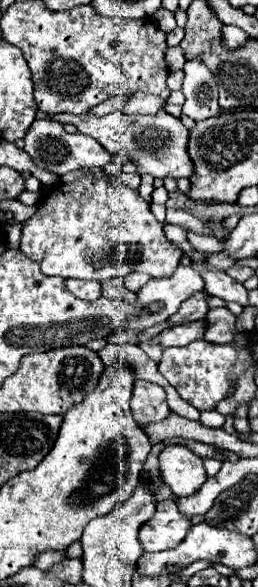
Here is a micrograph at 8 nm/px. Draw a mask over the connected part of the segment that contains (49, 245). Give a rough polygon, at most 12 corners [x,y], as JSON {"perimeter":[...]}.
{"perimeter":[[78,177],[24,221],[44,275],[172,275],[180,249],[136,189]]}

